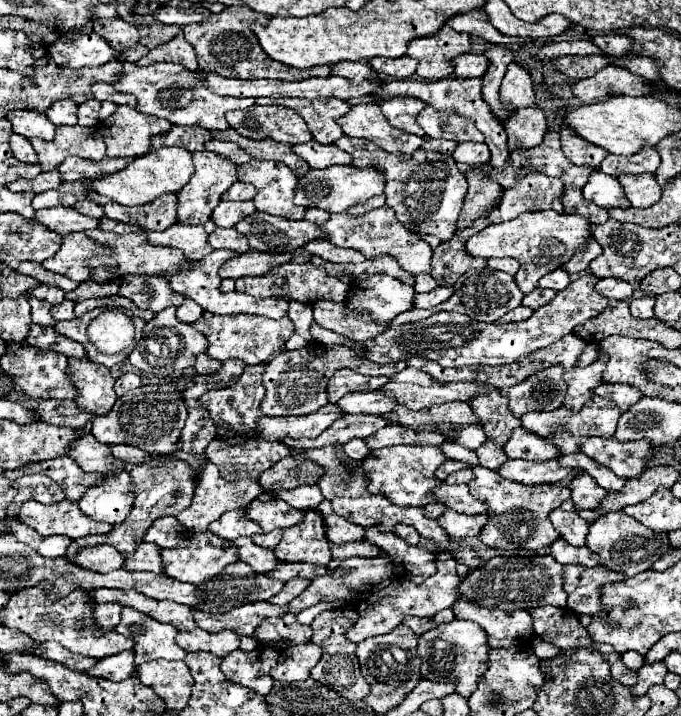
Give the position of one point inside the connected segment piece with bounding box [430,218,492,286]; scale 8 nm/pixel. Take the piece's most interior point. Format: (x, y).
(449, 261)

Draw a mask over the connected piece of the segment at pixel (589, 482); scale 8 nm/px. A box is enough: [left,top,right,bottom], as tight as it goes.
[568,474,608,510]

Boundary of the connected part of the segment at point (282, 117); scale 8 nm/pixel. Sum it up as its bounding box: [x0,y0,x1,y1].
[226,106,312,146]

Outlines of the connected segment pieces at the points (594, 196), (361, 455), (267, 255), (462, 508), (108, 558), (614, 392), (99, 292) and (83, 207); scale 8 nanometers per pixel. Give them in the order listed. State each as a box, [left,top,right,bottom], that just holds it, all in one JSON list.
[[582,170,630,210],[344,438,370,460],[218,252,292,278],[432,484,488,514],[76,544,124,572],[594,384,642,412],[66,282,118,302],[74,198,104,218]]

